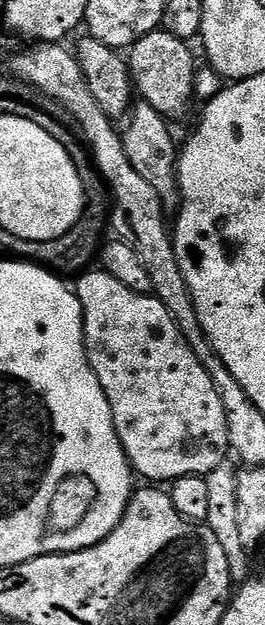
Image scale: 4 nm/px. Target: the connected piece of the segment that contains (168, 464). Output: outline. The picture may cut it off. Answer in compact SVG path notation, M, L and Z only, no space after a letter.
M86 269L77 276L77 279L76 294L82 306L82 324L86 334L86 356L108 397L108 405L112 409L112 417L114 418L114 428L120 437L122 448L126 451L126 458L130 460L131 468L141 478L143 475L146 481L153 481L155 484L162 485L162 482L165 484L167 481L173 481L185 475L205 477L210 474L212 469L216 469L216 465L227 462L230 442L228 441L228 421L224 413L224 401L220 397L208 369L204 369L200 357L196 357L196 353L188 345L188 341L182 330L178 328L178 322L174 320L172 313L153 294L128 289L128 285L116 281L116 277L112 277L104 270Z

